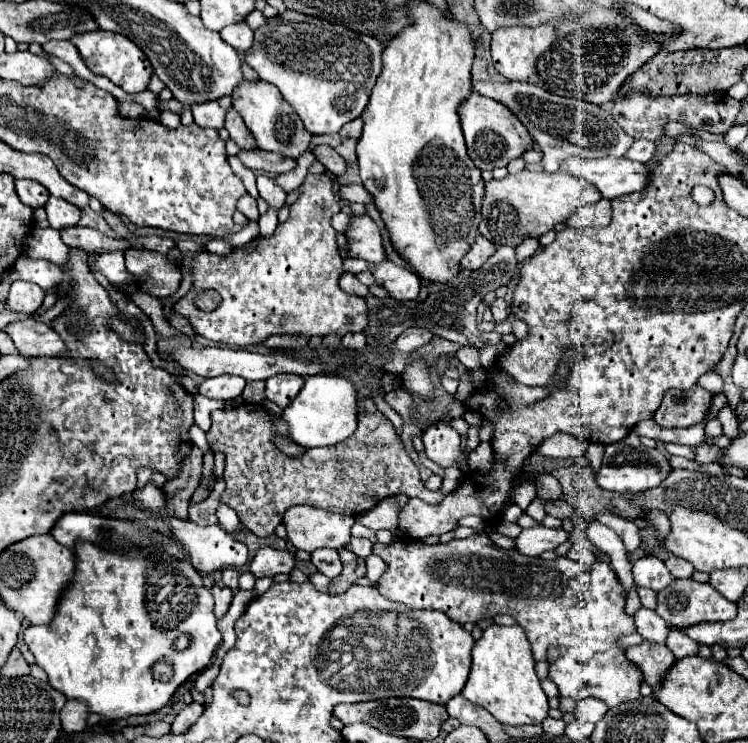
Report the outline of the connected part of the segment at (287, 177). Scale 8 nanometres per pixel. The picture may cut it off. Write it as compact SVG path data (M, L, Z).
M307 151L307 155L303 155L303 157L297 161L297 167L295 167L293 171L289 171L289 173L277 175L277 177L275 177L275 183L277 183L285 193L291 193L293 189L297 189L297 187L303 183L305 175L309 173L309 167L311 167L315 161L317 161L315 155L313 155L311 151Z

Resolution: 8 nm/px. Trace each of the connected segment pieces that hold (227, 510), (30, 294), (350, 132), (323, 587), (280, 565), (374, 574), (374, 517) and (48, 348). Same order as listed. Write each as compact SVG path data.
M219 503L219 507L217 507L217 519L219 519L219 525L221 525L227 533L235 533L235 531L241 527L241 521L239 521L235 509L231 509L231 507L225 505L225 503Z
M15 281L9 289L9 297L5 301L5 307L11 311L23 311L23 313L35 313L43 303L43 289L29 281Z
M355 119L355 121L349 121L341 131L339 131L339 135L341 137L353 137L353 139L359 139L359 135L361 135L361 127L363 127L363 123L361 123L361 119Z
M315 573L315 575L311 575L311 577L309 577L309 581L317 587L317 591L321 591L321 593L329 593L331 579L329 579L329 577L325 577L323 573Z
M261 547L253 561L249 571L255 577L273 577L279 573L291 573L295 569L295 555L291 551L279 551L275 547Z
M369 555L365 561L367 561L367 579L371 583L377 583L385 573L385 561L379 555Z
M389 497L383 499L381 503L377 503L373 509L365 511L365 515L361 515L361 523L371 527L371 529L389 529L389 531L399 531L399 515L401 515L401 507L399 503Z
M27 319L27 321L17 321L11 323L5 333L13 339L17 351L27 357L67 357L69 359L69 349L65 347L63 339L59 333L41 321Z

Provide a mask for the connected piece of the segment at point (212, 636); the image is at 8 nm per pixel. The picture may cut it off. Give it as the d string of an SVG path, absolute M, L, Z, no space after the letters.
M77 547L75 555L77 575L73 587L65 591L65 599L61 599L53 621L25 629L23 639L35 663L47 673L53 689L61 691L67 699L87 703L91 713L105 719L127 719L161 709L187 677L211 665L221 645L211 591L203 587L201 575L189 563L175 563L175 569L167 571L171 573L171 581L159 587L157 573L161 569L143 555L113 555L113 551L97 551L97 547Z

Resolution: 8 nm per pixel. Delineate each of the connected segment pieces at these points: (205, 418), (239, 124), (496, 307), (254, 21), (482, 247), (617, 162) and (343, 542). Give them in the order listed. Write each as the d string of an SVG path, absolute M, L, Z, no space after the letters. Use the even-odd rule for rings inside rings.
M193 395L193 401L195 401L195 425L199 425L203 431L207 431L211 427L209 413L215 409L221 409L225 403L215 401L215 399L207 399L203 395Z
M231 107L225 115L225 129L229 131L229 137L241 147L241 149L255 149L253 147L253 137L249 135L249 129L245 127L241 115Z
M495 299L495 303L491 305L491 311L493 311L493 319L495 323L501 323L509 317L509 307L505 303L505 299Z
M255 9L255 11L251 11L251 13L247 15L245 23L247 23L247 25L253 29L253 31L257 31L259 27L263 27L263 25L267 23L267 17L265 17L261 11L257 11L257 9Z
M479 235L475 239L475 243L471 245L471 249L465 253L465 257L461 259L461 265L467 267L467 269L471 269L471 271L475 271L475 269L479 269L495 253L495 249L497 247L493 243L489 243L483 235Z
M567 159L561 165L563 171L569 171L581 179L589 179L605 199L615 199L625 193L643 191L649 185L649 171L643 163L631 159Z
M297 505L285 513L283 523L287 527L287 539L297 549L313 553L321 547L347 547L355 519L341 513L313 509L309 505Z

